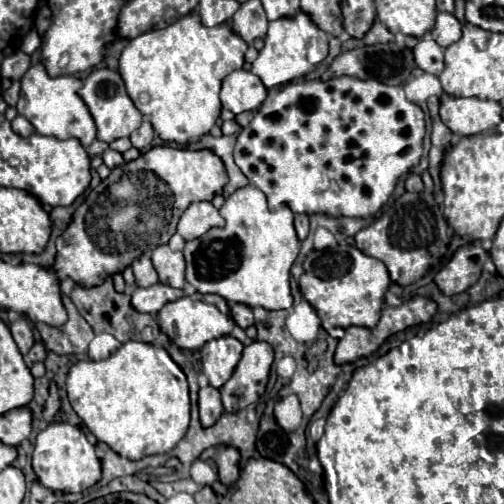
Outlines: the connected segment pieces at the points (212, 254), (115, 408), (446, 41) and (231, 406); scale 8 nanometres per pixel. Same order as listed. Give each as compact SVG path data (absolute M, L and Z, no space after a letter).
M254 185L230 195L220 213L226 219L224 227L216 227L200 239L186 243L186 281L200 293L216 293L228 303L260 305L268 311L290 309L290 267L300 251L300 241L292 225L294 213L288 207L270 211L264 193Z
M128 341L104 361L78 361L68 373L66 389L72 409L94 437L128 459L168 453L188 431L186 375L164 347Z
M438 13L436 25L430 31L430 37L440 45L448 47L462 37L462 23L452 13Z
M252 341L244 347L234 375L220 387L224 411L240 411L258 401L268 383L274 351L266 341Z

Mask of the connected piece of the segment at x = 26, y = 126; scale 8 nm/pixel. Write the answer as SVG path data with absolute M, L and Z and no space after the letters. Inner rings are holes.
M18 115L18 117L12 121L12 129L14 129L18 135L24 135L24 137L28 137L28 135L34 133L32 123L30 123L28 119L24 119L22 115Z

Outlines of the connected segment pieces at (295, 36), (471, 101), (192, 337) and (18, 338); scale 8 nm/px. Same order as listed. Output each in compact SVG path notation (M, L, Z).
M298 11L294 17L280 17L270 21L264 43L264 49L252 63L252 73L258 75L268 89L308 75L328 55L328 35L318 29L318 25L312 21L312 15L304 11Z
M440 97L440 117L456 135L476 135L502 121L502 105L478 97Z
M184 295L172 303L166 303L160 311L158 311L158 323L160 329L180 347L180 349L188 349L188 351L196 351L202 349L204 343L220 337L220 335L228 335L234 327L232 317L228 315L228 307L224 305L224 301L216 295L212 295L210 299L204 301L204 297L190 297Z
M18 319L14 323L10 323L10 331L12 331L12 337L20 349L22 355L26 355L30 351L30 347L34 345L34 335L32 335L32 327L26 319Z

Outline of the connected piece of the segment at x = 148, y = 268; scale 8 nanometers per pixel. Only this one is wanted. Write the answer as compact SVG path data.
M148 255L138 257L132 263L132 269L134 269L134 277L136 277L138 287L150 287L150 285L158 283L158 273L156 273L156 269L154 269L154 265L152 265Z

